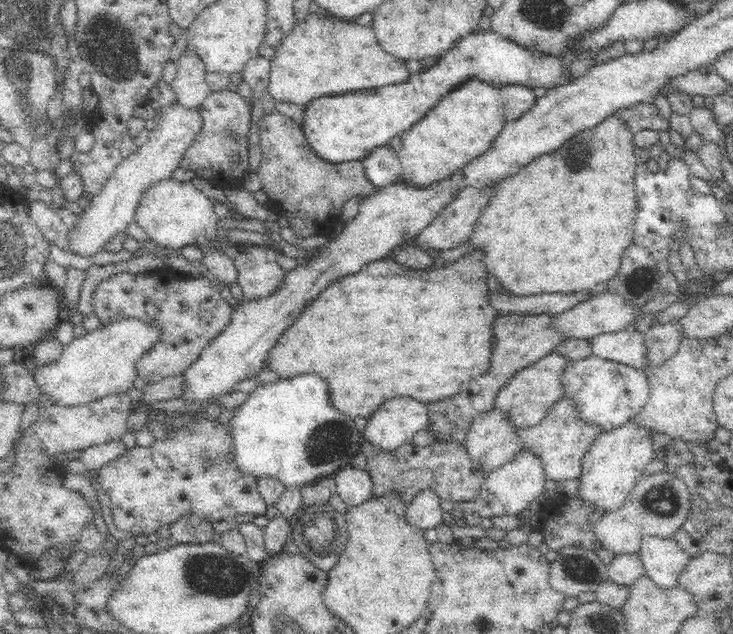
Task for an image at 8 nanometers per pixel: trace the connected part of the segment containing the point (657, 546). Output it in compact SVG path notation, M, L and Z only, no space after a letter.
M646 534L641 543L645 574L658 586L670 588L678 585L679 576L690 562L691 554L671 538Z

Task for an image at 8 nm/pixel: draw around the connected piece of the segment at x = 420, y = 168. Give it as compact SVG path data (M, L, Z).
M476 78L464 80L429 112L400 135L402 148L398 152L403 168L401 181L420 189L452 178L458 170L486 156L508 122L500 89Z

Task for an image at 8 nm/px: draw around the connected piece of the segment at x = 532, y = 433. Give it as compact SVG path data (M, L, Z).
M570 397L560 399L540 423L521 428L524 449L532 449L542 456L547 478L556 482L582 477L586 452L593 446L594 440L604 432L602 424L581 416L577 400Z

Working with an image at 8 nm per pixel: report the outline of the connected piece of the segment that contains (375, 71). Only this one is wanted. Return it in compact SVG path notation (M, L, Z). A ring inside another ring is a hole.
M308 13L280 41L271 58L269 87L277 100L290 100L302 105L318 95L333 95L347 90L367 89L375 86L393 85L408 82L412 78L412 68L408 60L389 54L382 48L373 26L358 24L354 19L338 15Z

